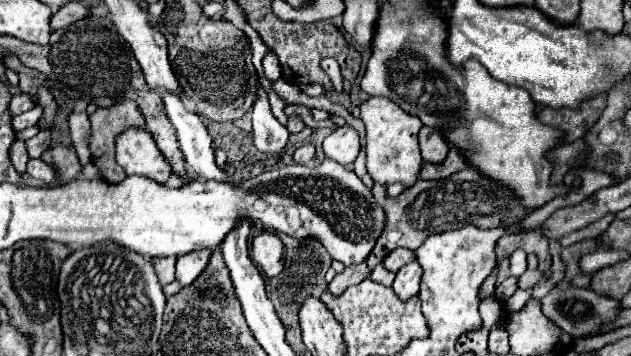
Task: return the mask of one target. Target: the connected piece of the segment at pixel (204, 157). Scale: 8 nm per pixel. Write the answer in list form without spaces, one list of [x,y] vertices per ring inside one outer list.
[[[172,94],[162,96],[166,104],[166,114],[176,128],[180,150],[186,162],[194,168],[198,180],[216,180],[216,182],[230,182],[232,178],[216,166],[214,160],[214,142],[202,124],[196,112],[188,112],[188,108],[180,102],[180,98],[172,98]]]

